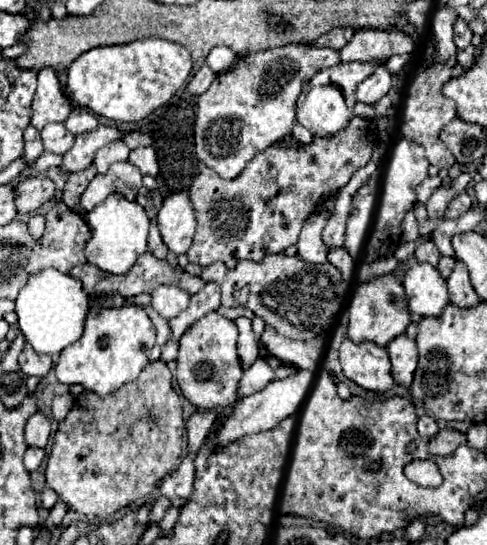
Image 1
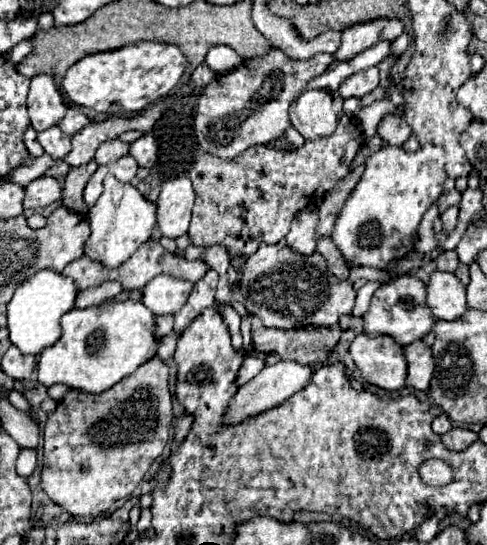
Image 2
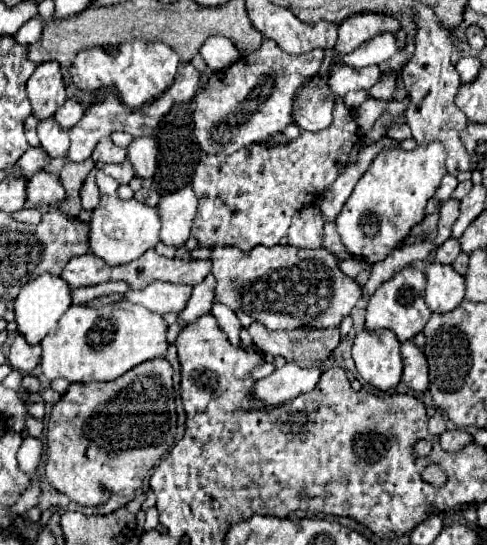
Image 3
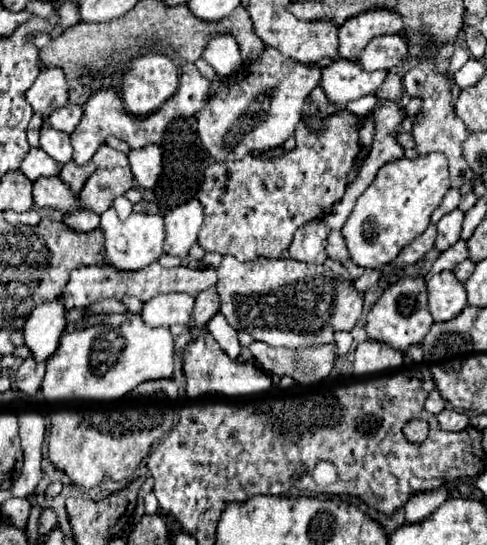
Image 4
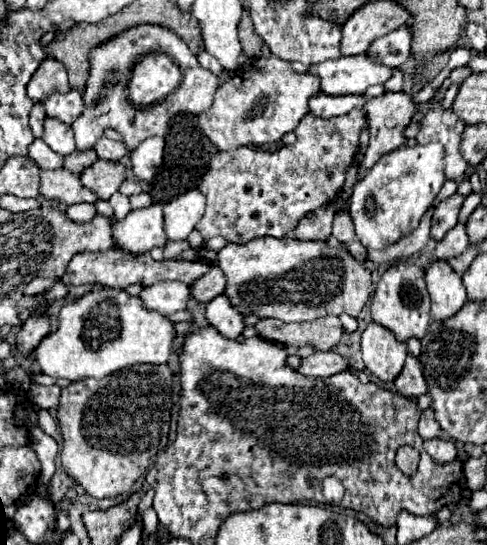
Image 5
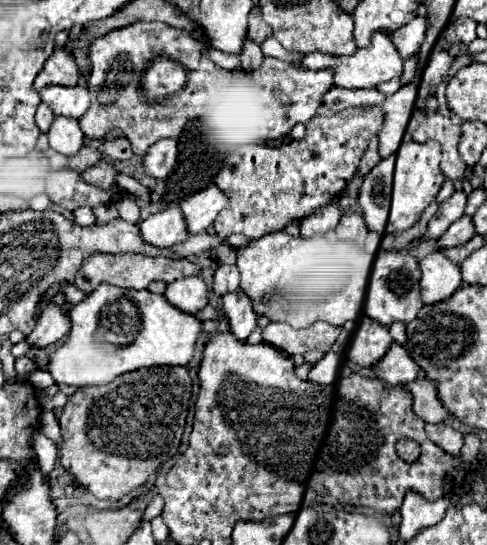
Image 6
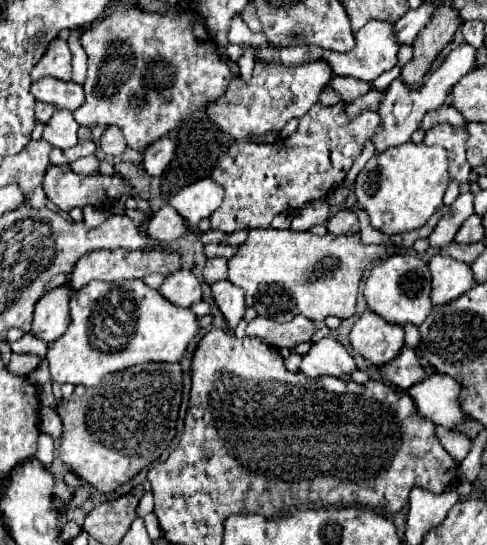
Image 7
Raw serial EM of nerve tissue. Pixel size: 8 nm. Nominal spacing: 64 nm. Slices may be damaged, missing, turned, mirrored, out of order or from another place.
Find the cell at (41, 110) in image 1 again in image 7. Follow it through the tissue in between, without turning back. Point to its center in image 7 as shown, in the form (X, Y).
(57, 63)

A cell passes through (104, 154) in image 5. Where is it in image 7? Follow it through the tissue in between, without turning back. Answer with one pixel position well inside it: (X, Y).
(113, 143)

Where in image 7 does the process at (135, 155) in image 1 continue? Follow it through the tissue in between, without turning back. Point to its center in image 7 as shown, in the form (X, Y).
(156, 159)

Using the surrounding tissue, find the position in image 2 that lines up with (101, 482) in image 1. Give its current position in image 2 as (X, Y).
(89, 486)

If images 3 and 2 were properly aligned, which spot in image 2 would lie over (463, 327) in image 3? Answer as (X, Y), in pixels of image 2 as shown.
(468, 330)

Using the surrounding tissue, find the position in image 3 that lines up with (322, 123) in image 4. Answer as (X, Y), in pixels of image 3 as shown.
(321, 112)

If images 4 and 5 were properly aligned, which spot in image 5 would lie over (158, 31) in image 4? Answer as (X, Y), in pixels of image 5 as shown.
(159, 25)

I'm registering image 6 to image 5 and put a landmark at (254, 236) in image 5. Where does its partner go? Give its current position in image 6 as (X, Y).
(262, 236)

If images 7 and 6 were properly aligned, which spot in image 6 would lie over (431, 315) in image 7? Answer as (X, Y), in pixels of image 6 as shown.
(420, 311)

